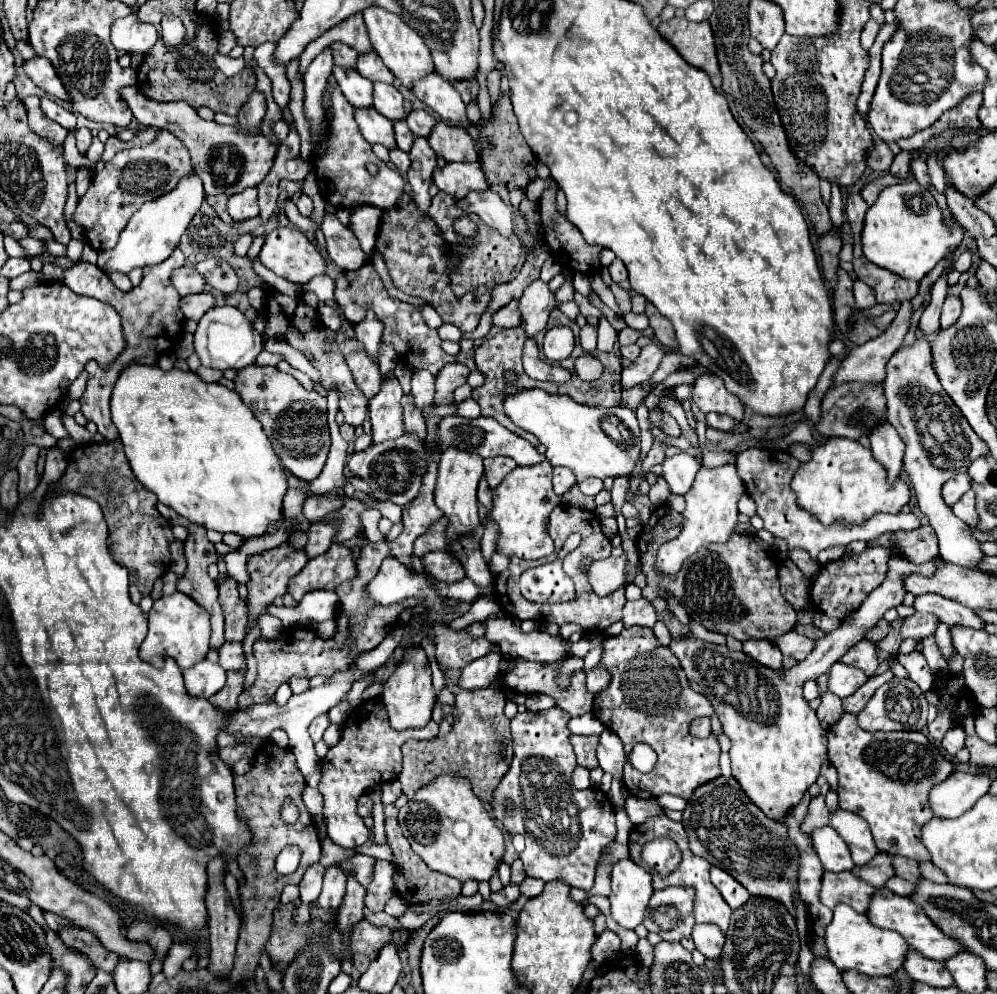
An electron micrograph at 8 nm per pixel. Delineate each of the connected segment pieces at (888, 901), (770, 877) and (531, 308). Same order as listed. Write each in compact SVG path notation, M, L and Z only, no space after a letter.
M886 887L878 889L876 895L872 897L870 901L870 911L866 913L868 919L876 925L876 927L882 927L882 929L892 929L896 933L900 933L908 945L916 951L920 951L924 957L928 959L936 959L936 961L946 961L950 959L952 955L958 955L960 951L964 951L964 945L958 943L956 937L950 937L950 935L944 935L936 923L932 923L928 919L928 915L924 915L924 909L922 907L916 907L916 903L910 903L910 899L906 897L900 897L892 891L888 891Z
M718 777L692 795L692 803L684 809L682 825L690 837L690 851L698 857L706 857L714 867L728 871L740 881L752 895L774 899L796 917L794 893L798 859L796 847L788 843L788 829L780 821L768 819L750 799L742 793L742 787L734 777Z
M536 279L532 285L524 289L524 295L520 297L520 313L524 317L522 329L530 337L544 331L554 307L556 307L554 291L550 291L548 283Z

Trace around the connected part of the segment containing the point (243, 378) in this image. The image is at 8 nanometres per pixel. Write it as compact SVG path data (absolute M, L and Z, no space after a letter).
M248 365L236 373L236 393L252 409L254 417L262 423L276 455L286 471L302 481L316 479L326 463L330 451L330 433L326 421L326 397L316 391L306 391L292 375L276 367Z

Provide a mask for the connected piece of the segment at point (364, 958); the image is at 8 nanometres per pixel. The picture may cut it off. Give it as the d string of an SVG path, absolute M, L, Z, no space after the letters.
M366 919L354 927L350 945L354 949L354 965L360 971L368 969L368 965L378 957L384 945L396 945L398 951L404 949L404 943L398 941L398 931L390 927L376 927Z

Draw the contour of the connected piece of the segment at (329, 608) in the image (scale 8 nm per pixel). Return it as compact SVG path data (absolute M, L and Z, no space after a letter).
M310 591L294 609L268 605L268 613L278 617L284 623L284 627L292 625L302 627L308 621L312 623L328 621L336 617L336 611L338 611L338 595L334 591Z

